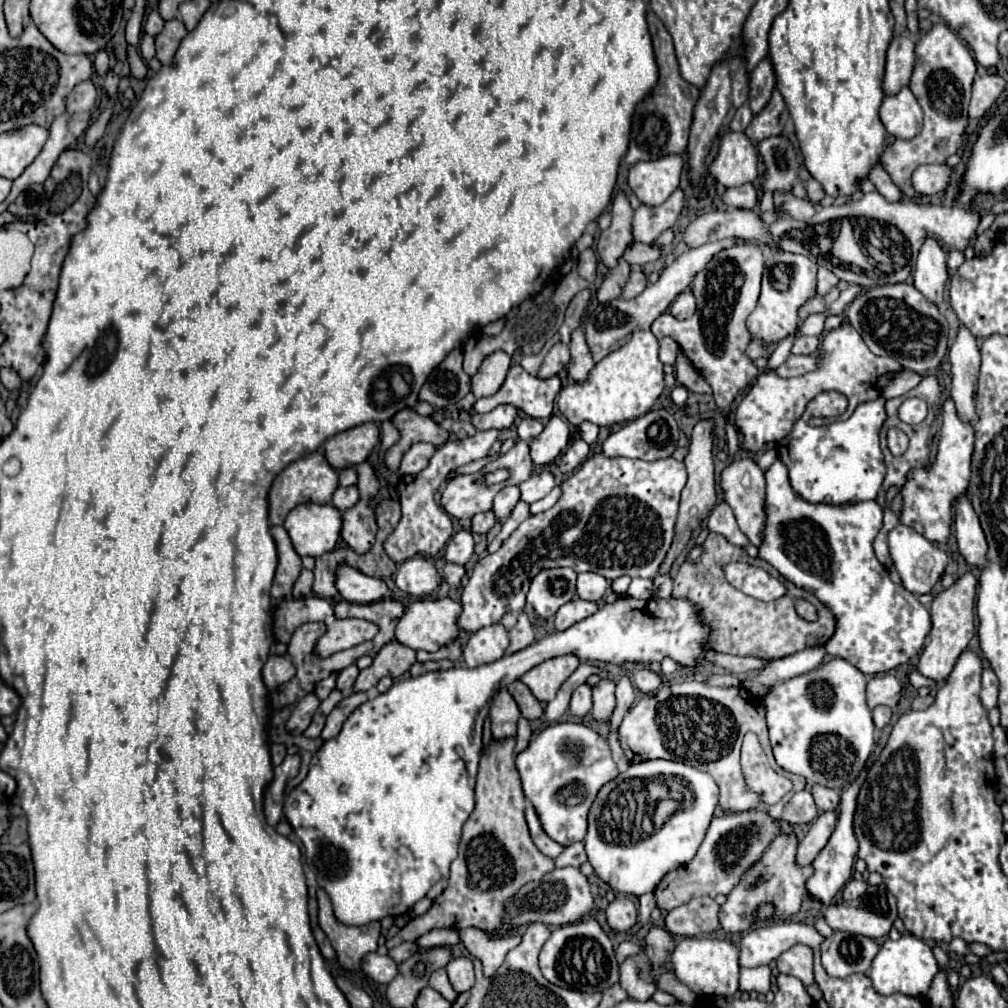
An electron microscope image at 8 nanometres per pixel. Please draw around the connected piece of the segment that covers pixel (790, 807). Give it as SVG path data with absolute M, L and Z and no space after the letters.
M803 789L803 791L795 793L789 799L789 803L785 805L785 811L783 811L783 819L793 823L793 825L811 823L815 817L817 817L817 805L815 805L809 789Z

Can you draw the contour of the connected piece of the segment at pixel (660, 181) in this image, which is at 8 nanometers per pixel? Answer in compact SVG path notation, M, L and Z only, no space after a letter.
M667 155L657 161L639 161L629 169L629 187L641 205L663 205L679 187L683 171L681 155Z

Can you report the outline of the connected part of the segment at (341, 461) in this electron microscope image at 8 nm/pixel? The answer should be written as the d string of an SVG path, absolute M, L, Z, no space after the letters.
M365 423L327 439L325 457L337 471L341 471L345 467L363 463L377 445L379 445L379 425Z

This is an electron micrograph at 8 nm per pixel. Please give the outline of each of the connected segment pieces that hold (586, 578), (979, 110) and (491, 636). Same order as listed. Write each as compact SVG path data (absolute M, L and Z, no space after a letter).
M579 573L577 575L577 595L587 601L601 601L607 589L605 577L597 573Z
M983 75L975 77L973 83L973 97L969 105L969 117L983 117L989 107L999 99L999 95L1005 91L1005 79L999 75Z
M501 623L483 627L469 637L463 649L465 665L473 669L473 667L493 663L505 655L507 647L509 647L509 635Z

